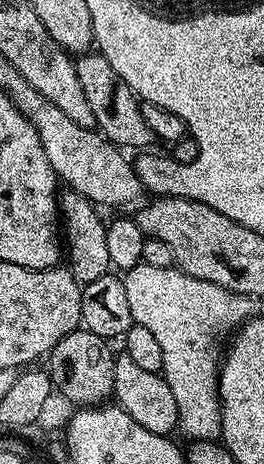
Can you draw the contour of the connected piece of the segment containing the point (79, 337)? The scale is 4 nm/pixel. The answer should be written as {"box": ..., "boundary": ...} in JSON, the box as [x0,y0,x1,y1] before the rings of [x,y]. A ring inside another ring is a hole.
{"box":[44,326,116,406],"boundary":[[[79,326],[76,330],[64,334],[64,338],[60,338],[56,346],[52,346],[44,364],[45,371],[50,373],[57,395],[59,392],[64,399],[71,400],[74,406],[105,405],[114,394],[116,352],[109,346],[111,345],[106,338],[90,332],[85,326]]]}

